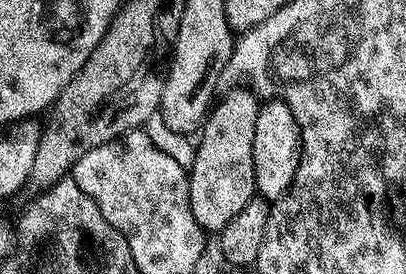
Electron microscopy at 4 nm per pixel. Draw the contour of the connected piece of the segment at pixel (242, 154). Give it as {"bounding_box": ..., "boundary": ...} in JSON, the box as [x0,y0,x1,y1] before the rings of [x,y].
{"bounding_box":[187,90,261,234],"boundary":[[[252,90],[227,92],[230,93],[215,103],[199,129],[200,141],[197,142],[196,153],[192,156],[192,168],[190,164],[187,169],[190,210],[194,210],[194,222],[198,222],[198,226],[208,234],[220,233],[226,222],[233,220],[242,211],[242,206],[246,206],[246,202],[257,195],[254,178],[254,122],[258,122],[261,101],[256,100],[257,93]]]}

